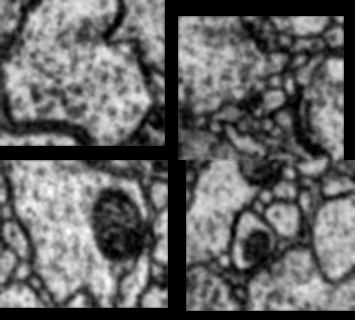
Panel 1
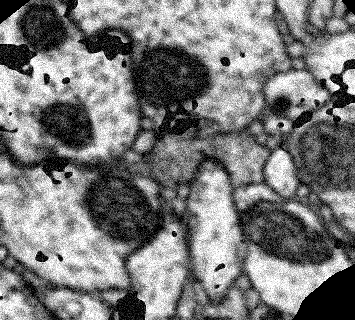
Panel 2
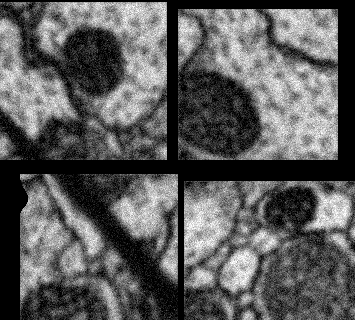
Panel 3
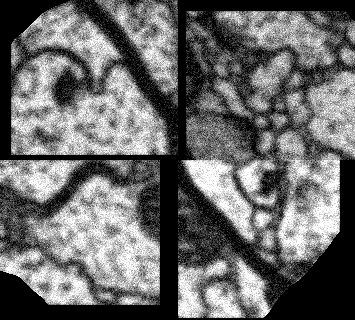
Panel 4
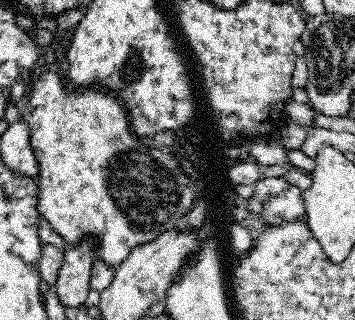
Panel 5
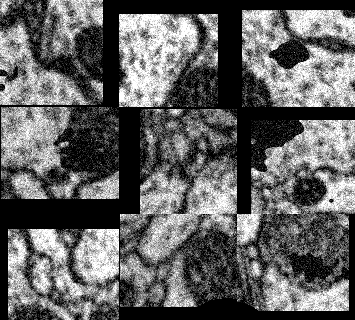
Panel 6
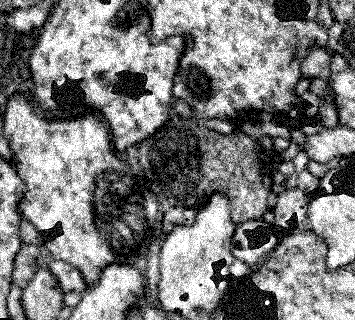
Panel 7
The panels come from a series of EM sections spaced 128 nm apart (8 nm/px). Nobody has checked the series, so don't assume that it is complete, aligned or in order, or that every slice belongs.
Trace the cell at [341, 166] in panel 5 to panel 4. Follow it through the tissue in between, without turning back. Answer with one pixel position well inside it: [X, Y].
[350, 112]

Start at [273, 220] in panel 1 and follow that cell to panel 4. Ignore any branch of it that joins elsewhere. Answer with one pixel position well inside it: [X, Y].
[292, 149]

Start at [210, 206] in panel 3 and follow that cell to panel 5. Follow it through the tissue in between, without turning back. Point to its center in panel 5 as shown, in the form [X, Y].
[141, 281]

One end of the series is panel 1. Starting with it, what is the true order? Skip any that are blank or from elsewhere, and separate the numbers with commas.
1, 4, 7, 5, 2, 6, 3

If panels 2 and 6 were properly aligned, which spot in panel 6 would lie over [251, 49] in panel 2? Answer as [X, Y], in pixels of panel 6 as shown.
[318, 129]

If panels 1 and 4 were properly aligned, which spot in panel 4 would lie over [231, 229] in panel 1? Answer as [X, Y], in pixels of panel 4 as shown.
[235, 195]

